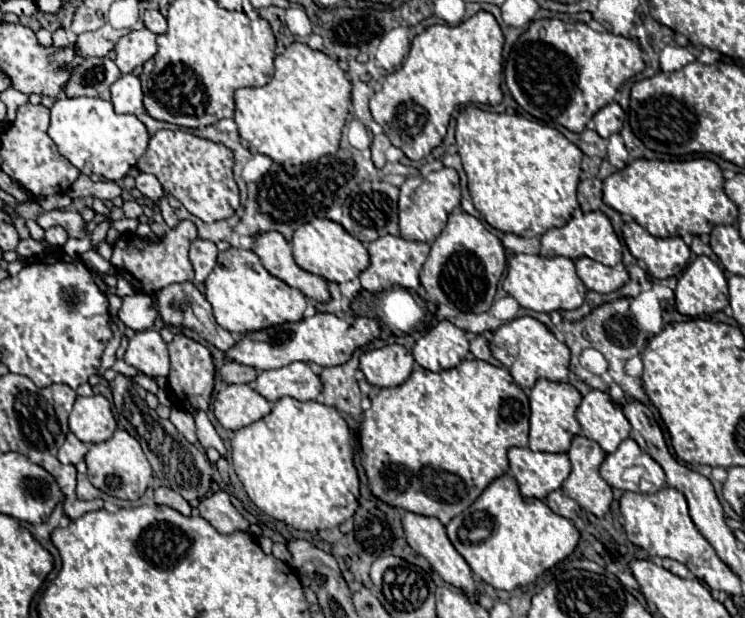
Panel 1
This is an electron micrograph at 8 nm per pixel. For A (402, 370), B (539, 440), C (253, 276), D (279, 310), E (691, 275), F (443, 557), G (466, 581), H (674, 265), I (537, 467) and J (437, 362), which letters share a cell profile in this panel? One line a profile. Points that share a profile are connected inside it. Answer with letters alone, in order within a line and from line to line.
A
B
C D
E
F G
H
I
J

